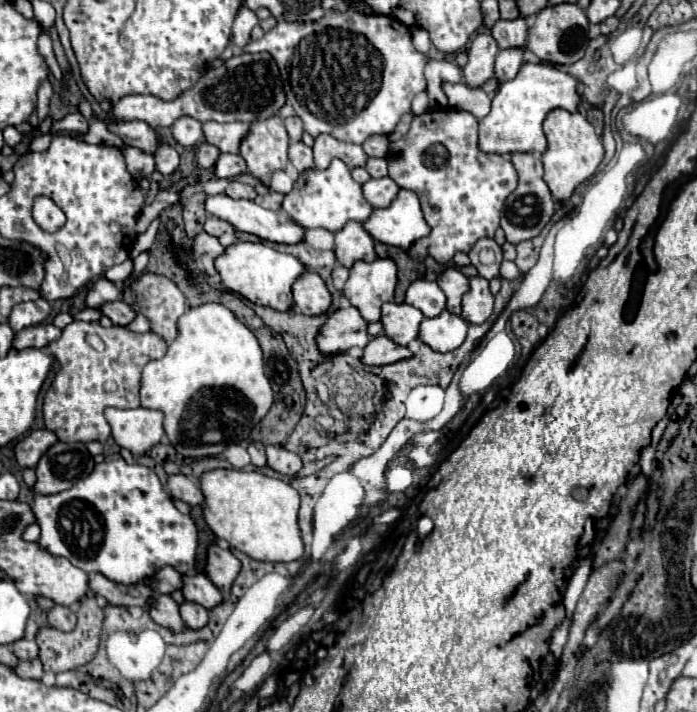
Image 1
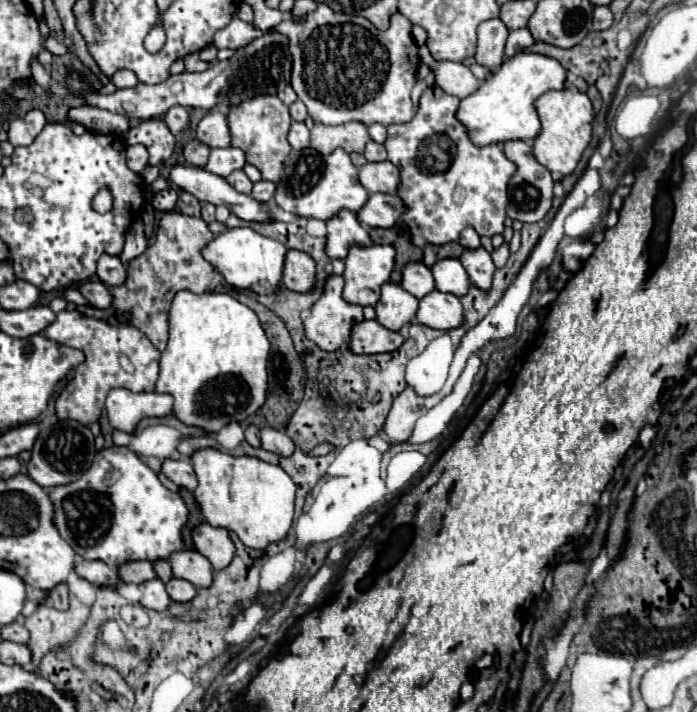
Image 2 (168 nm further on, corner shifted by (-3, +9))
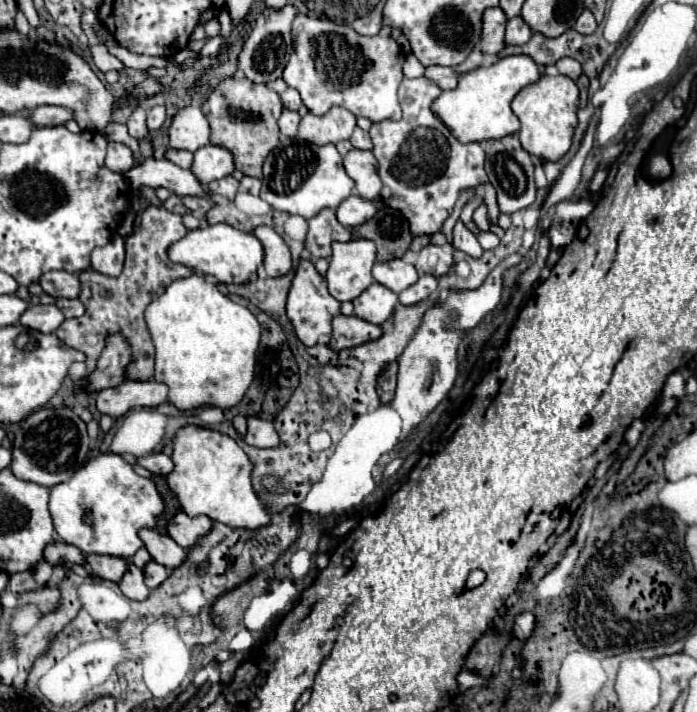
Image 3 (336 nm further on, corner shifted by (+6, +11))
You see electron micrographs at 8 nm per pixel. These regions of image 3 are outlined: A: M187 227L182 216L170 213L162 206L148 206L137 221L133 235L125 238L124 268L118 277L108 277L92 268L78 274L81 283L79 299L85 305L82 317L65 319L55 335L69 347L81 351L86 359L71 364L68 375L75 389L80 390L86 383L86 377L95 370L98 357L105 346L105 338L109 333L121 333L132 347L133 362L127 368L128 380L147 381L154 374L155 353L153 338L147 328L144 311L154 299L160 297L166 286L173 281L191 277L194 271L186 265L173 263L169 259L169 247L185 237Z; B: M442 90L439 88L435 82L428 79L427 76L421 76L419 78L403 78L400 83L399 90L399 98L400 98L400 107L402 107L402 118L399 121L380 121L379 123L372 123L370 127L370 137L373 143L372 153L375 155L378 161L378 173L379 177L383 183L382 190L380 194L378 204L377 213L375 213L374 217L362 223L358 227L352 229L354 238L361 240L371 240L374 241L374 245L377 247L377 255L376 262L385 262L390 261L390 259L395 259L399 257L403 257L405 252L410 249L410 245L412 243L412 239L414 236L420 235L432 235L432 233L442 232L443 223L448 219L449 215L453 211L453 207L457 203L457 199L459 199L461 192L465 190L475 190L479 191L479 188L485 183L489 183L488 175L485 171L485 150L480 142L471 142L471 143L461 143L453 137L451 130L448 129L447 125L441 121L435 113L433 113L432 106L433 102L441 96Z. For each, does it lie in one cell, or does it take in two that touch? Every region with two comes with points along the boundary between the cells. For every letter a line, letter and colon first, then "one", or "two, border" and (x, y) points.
A: one
B: two, border (379, 201), (398, 211), (406, 219), (408, 229), (414, 235)

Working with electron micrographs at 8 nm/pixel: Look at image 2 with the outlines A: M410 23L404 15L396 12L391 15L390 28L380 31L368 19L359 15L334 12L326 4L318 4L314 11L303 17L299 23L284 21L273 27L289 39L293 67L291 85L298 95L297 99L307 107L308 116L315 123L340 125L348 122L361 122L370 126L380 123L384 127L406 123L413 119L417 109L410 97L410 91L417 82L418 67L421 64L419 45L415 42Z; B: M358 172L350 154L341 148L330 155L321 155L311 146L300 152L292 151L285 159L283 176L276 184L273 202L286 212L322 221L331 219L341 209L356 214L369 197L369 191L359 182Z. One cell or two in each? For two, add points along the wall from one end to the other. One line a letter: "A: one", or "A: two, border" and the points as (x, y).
A: one
B: one

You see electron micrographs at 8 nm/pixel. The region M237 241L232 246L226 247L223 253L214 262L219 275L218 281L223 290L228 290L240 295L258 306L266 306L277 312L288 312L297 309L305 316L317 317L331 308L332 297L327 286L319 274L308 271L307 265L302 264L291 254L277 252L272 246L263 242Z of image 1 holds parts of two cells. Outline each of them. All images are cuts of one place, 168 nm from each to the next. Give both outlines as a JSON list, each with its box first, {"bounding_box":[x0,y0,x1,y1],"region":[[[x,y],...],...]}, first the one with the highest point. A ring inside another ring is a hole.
[{"bounding_box":[214,241,308,312],"region":[[[237,241],[232,246],[226,247],[223,253],[214,262],[219,275],[218,281],[223,290],[228,290],[240,295],[258,306],[266,306],[277,312],[288,312],[294,309],[294,298],[292,289],[299,277],[308,272],[307,265],[302,264],[291,254],[277,252],[272,246],[267,246],[263,242]]]},{"bounding_box":[292,271,332,317],"region":[[[308,271],[296,280],[292,296],[294,309],[305,316],[317,317],[331,308],[332,297],[319,274]]]}]

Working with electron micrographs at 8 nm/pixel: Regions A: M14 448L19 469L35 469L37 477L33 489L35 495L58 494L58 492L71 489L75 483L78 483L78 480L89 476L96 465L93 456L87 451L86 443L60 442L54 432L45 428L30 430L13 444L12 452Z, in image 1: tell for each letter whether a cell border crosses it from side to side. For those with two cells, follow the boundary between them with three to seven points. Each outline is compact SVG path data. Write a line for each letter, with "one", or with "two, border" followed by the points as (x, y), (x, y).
A: two, border (57, 441), (40, 456), (35, 468)

